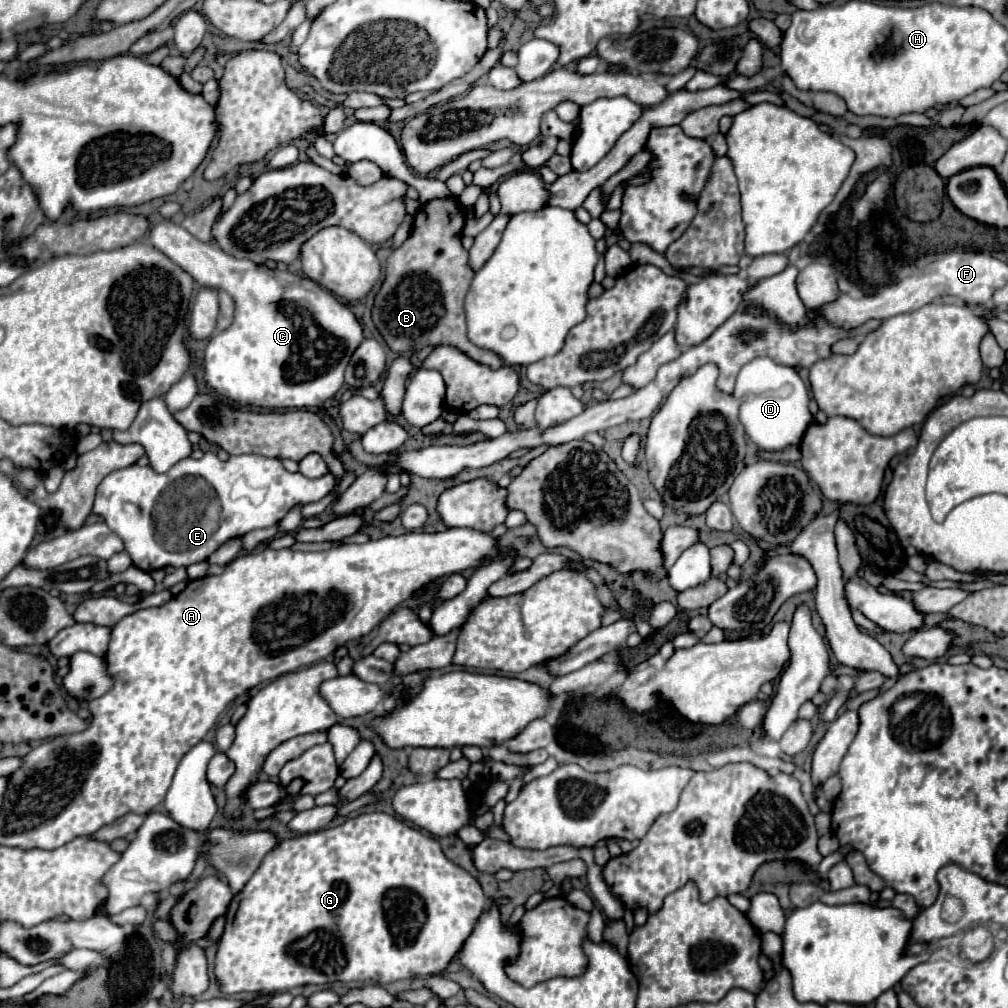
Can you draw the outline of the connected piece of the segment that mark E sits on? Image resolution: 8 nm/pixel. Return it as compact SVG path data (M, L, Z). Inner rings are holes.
M208 452L200 460L180 460L166 474L156 474L150 466L138 464L110 472L96 490L92 514L102 516L124 540L134 566L150 572L206 560L228 538L240 538L250 530L268 528L282 520L294 504L316 502L332 488L332 474L310 480L300 472L292 474L284 470L280 460L260 454L230 456L222 462L214 452ZM168 484L170 502L162 500L162 504L156 504ZM222 526L226 526L226 532L220 532Z

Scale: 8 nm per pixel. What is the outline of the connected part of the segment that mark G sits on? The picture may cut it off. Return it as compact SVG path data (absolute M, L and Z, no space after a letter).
M384 812L360 814L358 818L350 818L340 826L288 838L264 858L264 862L254 872L250 882L232 898L228 906L226 928L218 942L218 950L214 958L216 982L224 994L238 994L238 992L286 992L290 988L304 986L304 984L330 984L336 980L338 982L372 980L376 984L388 984L388 982L426 976L426 974L440 974L450 966L450 960L454 960L454 952L462 948L466 936L470 936L470 932L474 930L474 920L478 920L478 916L484 912L484 900L486 898L478 880L472 878L460 866L456 866L454 862L450 862L442 854L442 848L436 838L422 834L420 830Z

